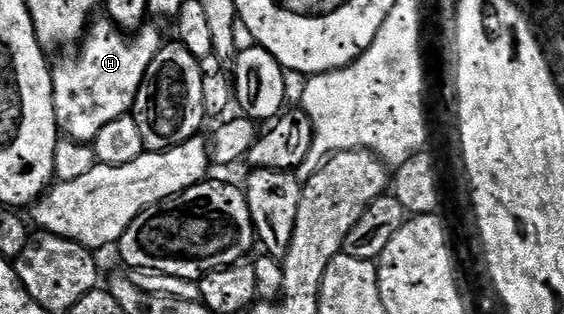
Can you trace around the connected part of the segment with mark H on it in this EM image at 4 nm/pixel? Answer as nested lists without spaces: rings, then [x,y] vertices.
[[[93,21],[75,51],[77,54],[52,66],[54,116],[61,135],[90,144],[110,120],[123,118],[131,111],[146,68],[150,68],[150,60],[158,56],[162,45],[160,30],[152,25],[156,24],[145,24],[129,36],[110,21]]]

